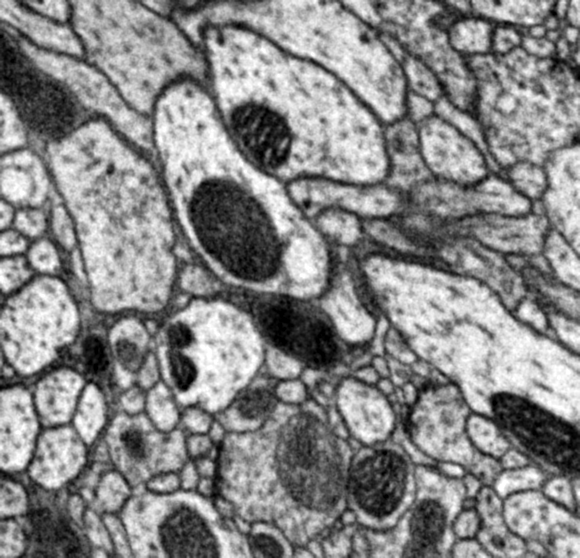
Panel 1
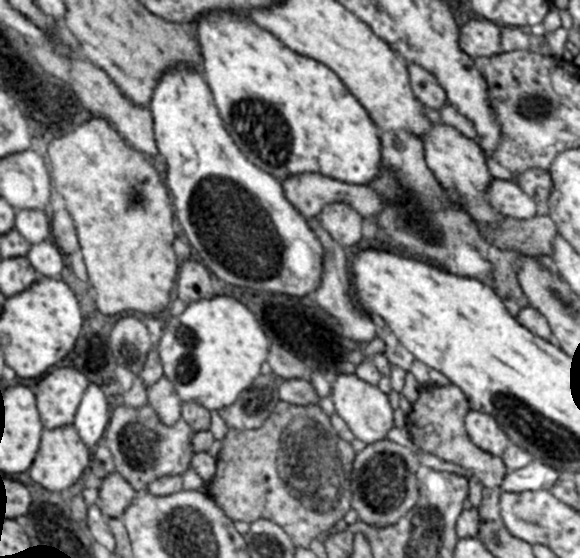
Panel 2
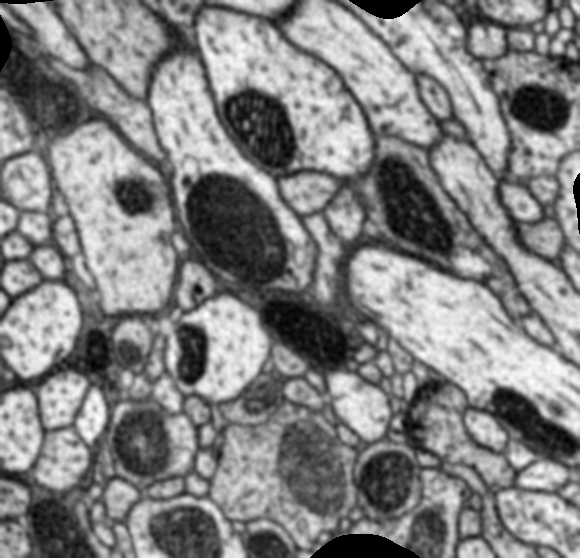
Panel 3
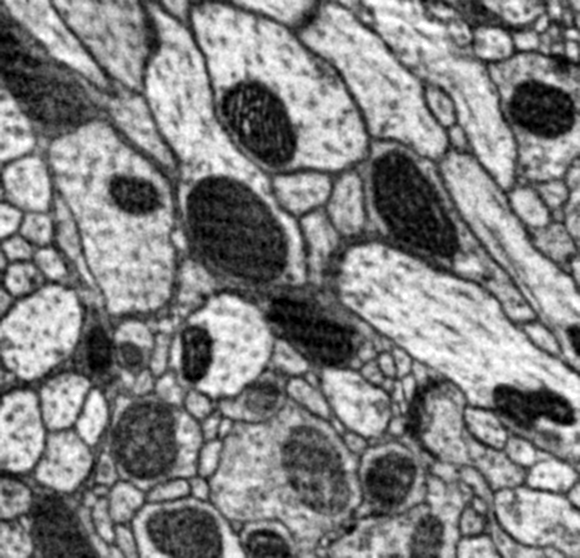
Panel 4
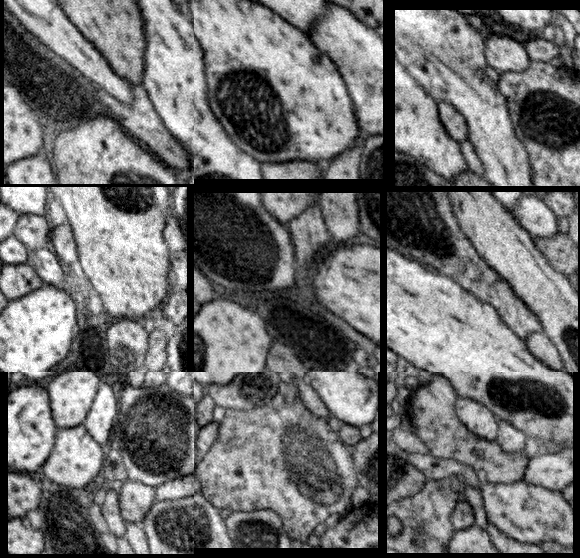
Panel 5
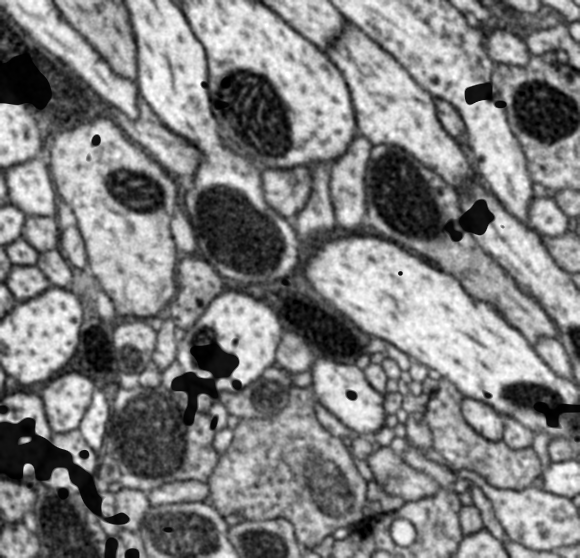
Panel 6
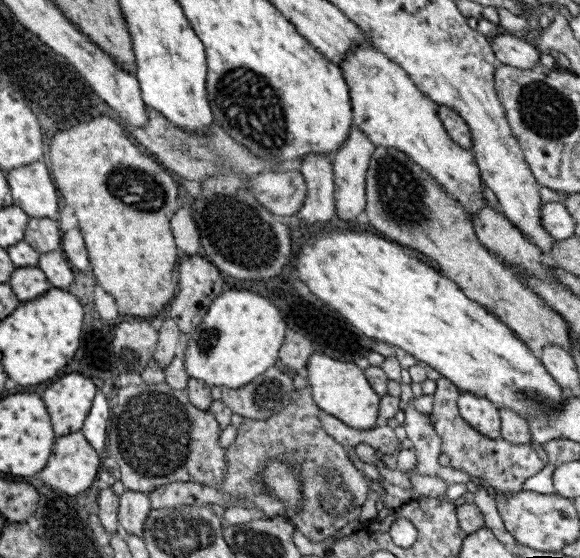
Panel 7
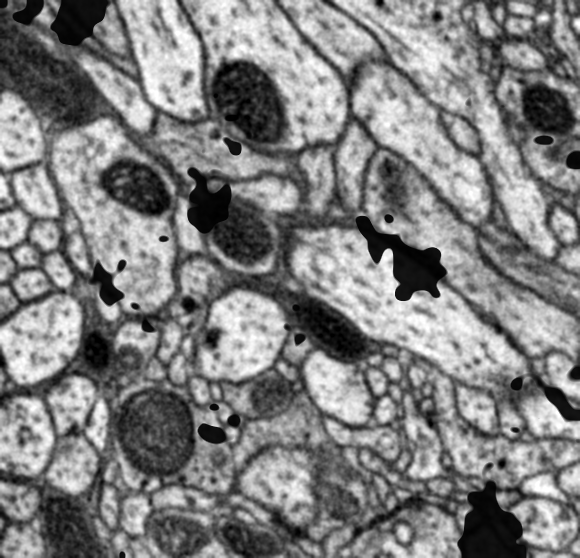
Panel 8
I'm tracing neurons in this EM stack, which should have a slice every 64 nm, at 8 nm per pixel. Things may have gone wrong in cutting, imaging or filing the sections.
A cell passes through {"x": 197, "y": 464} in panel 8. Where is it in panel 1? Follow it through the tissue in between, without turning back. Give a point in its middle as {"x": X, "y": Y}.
{"x": 139, "y": 451}

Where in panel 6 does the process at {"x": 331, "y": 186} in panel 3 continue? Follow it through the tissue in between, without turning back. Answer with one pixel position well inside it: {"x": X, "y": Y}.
{"x": 288, "y": 189}

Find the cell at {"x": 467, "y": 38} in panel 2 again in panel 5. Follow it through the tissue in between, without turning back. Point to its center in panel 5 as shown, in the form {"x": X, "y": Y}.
{"x": 507, "y": 55}

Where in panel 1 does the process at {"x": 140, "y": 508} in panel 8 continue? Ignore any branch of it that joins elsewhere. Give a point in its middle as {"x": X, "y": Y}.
{"x": 113, "y": 491}

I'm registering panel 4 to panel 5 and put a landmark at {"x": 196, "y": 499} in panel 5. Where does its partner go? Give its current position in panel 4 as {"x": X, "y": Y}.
{"x": 206, "y": 510}

